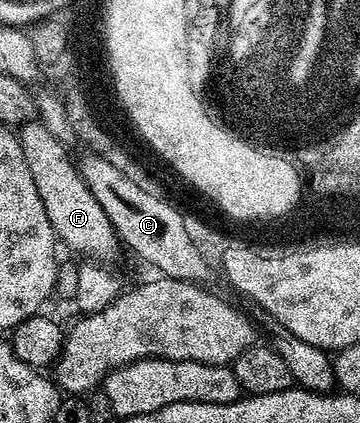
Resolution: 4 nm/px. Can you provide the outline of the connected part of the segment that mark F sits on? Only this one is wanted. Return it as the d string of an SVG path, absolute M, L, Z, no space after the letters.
M32 119L18 130L19 146L25 155L25 163L29 163L29 175L33 175L33 184L37 187L37 195L41 195L41 203L45 203L45 215L49 215L49 223L53 227L56 238L63 241L83 259L95 263L111 263L121 250L121 242L113 223L109 223L109 215L97 199L93 199L93 191L79 174L79 166L69 154L68 146L53 139L51 132L39 120Z

